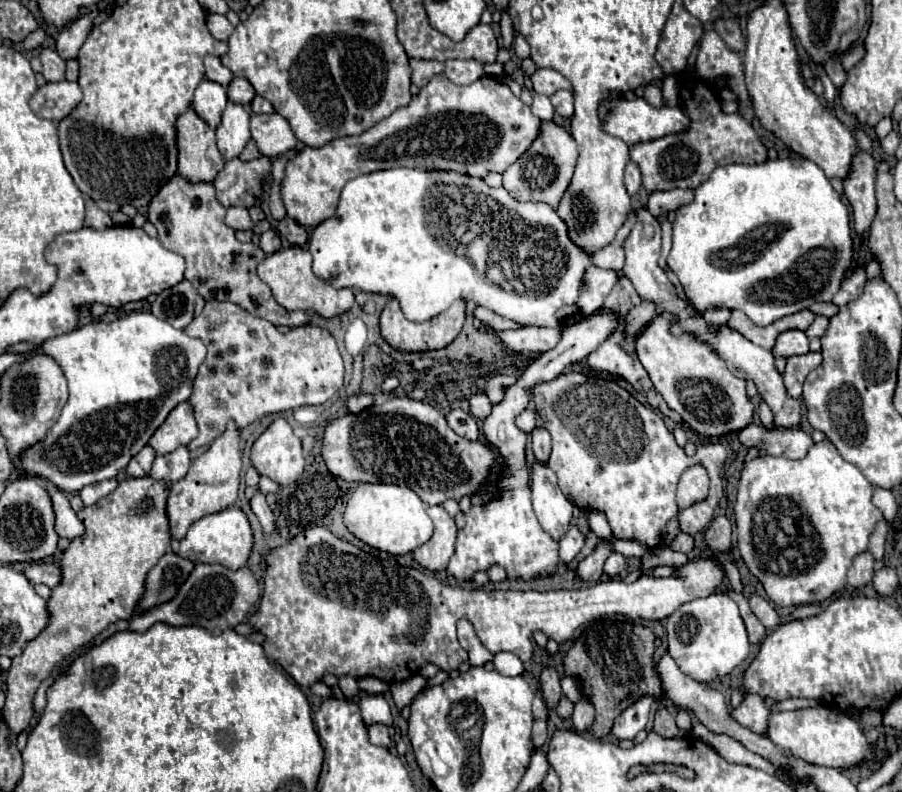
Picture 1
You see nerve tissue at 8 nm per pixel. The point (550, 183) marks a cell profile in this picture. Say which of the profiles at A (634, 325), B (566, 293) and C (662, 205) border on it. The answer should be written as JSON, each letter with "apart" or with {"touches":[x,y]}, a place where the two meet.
{"A":"apart","B":{"touches":[527,201]},"C":"apart"}

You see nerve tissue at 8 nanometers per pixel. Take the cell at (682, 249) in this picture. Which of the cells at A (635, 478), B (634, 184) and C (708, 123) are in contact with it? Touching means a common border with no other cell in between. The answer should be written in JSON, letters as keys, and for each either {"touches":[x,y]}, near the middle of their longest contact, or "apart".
{"A":"apart","B":"apart","C":{"touches":[727,165]}}

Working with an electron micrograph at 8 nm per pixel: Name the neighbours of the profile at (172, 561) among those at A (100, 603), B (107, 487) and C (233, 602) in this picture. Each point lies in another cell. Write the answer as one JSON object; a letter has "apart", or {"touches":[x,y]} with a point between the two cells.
{"A":{"touches":[146,578]},"B":"apart","C":{"touches":[174,594]}}

